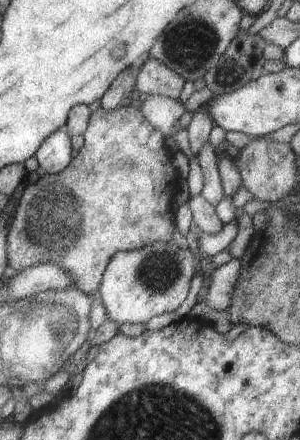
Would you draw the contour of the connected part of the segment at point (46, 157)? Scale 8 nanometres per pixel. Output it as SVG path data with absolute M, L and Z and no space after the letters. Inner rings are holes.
M67 130L52 133L36 153L44 173L56 174L69 167L73 159L73 135Z

